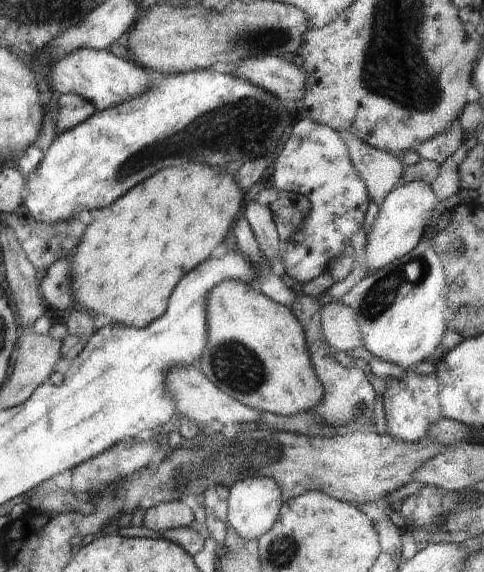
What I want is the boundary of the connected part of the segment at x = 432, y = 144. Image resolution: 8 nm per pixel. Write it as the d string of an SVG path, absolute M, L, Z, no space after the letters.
M458 121L453 122L436 138L428 139L416 147L416 153L421 159L436 162L439 165L458 149L464 142L465 133Z

